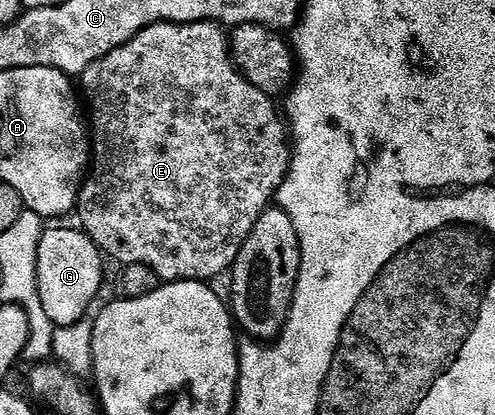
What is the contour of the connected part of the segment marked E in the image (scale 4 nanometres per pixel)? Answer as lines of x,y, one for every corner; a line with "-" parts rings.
199,20
193,24
151,24
148,28
144,28
134,38
130,38
128,42
122,46
118,46
110,54
103,56
98,62
94,62
87,70
82,73
82,81
84,80
84,88
82,84
82,96
86,101
86,108
92,111
92,120
90,116
90,171
87,173
86,179
80,185
80,196
76,199
75,211
80,212
79,227
86,235
92,239
100,248
101,253
105,257
117,260
117,265
125,264
141,264
142,266
150,266
150,270
154,270
154,274
158,274
161,281
171,282
173,280
203,280
205,282
215,281
215,276
220,276
231,269
233,262
238,258
238,254
242,250
242,246
246,242
246,238
250,234
250,230
254,226
254,222
258,222
258,218
263,214
264,209
273,203
276,191
279,190
284,175
288,172
290,163
290,136
286,131
285,121
276,113
273,97
267,96
265,92
260,92
254,86
250,86
250,82
246,82
246,78
240,73
240,69
232,63
232,54
230,51
230,36
221,25
211,20

